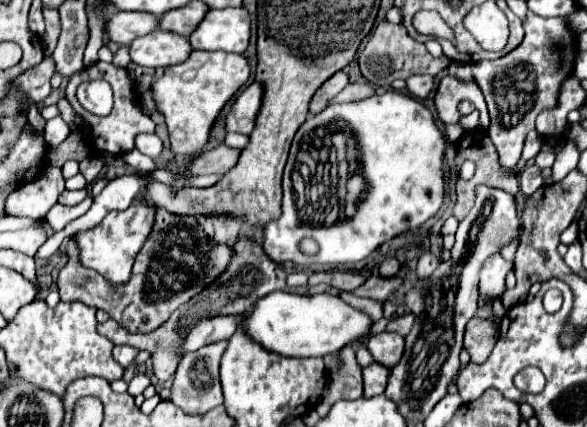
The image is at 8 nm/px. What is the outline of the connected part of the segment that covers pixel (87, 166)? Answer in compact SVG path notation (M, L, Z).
M85 157L79 163L79 169L81 169L81 175L87 179L87 183L93 183L103 169L103 161L99 161L99 157Z

